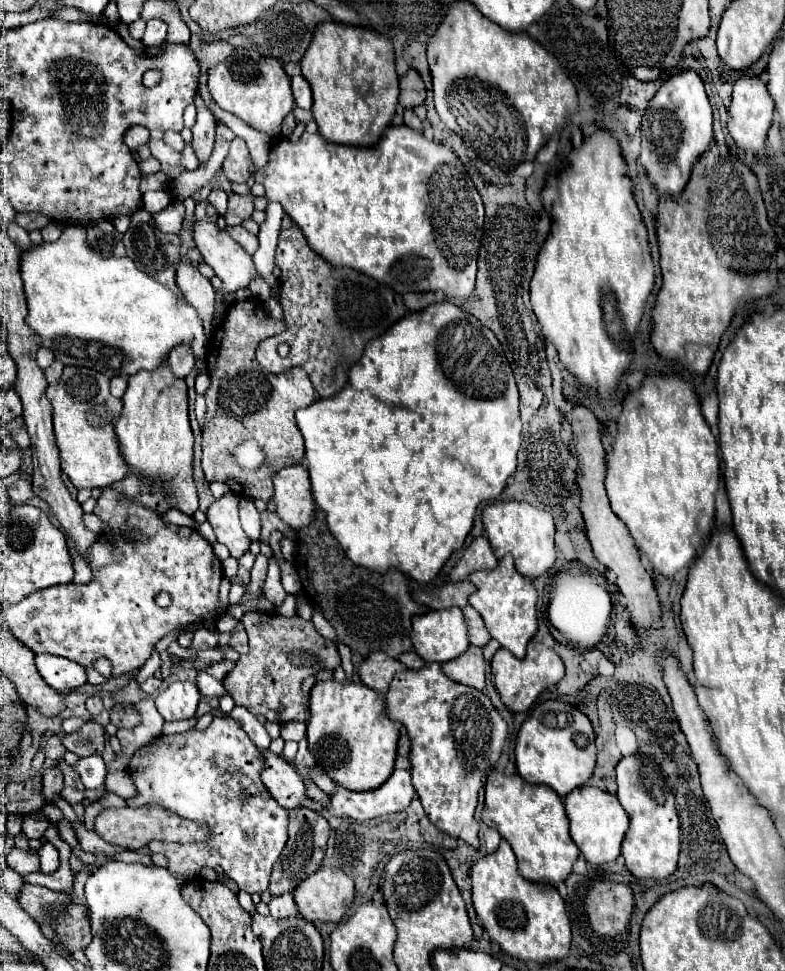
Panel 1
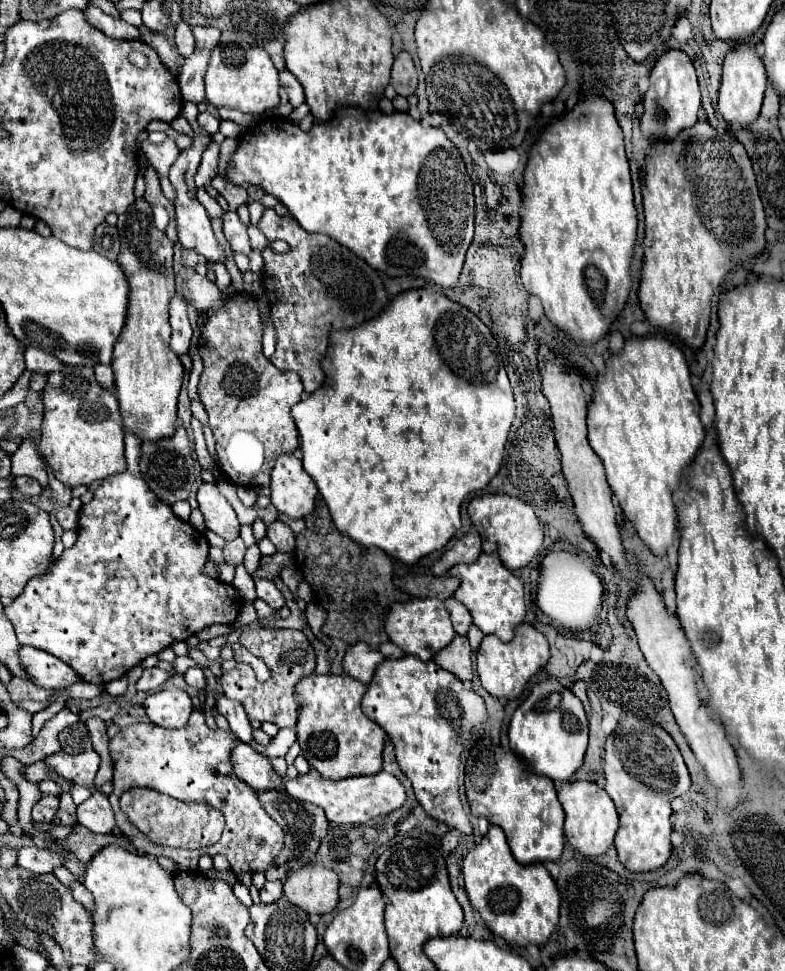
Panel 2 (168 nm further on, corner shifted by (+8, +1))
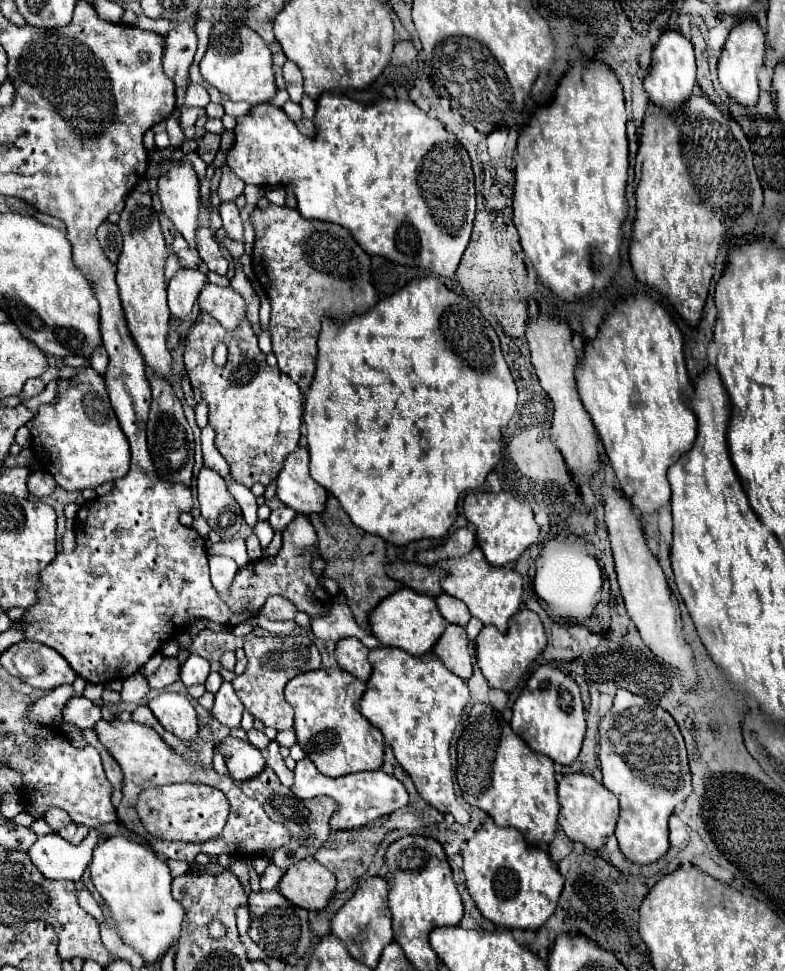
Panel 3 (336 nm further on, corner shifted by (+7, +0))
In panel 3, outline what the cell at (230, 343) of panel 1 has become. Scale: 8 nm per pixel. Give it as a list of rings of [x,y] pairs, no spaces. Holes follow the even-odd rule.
[[[202,312],[186,336],[184,366],[190,376],[192,390],[198,390],[202,400],[208,404],[208,424],[216,432],[216,450],[230,464],[234,480],[244,484],[246,488],[252,488],[256,482],[268,486],[282,470],[286,456],[298,448],[304,402],[300,388],[284,372],[268,366],[266,354],[258,348],[258,338],[252,332],[248,320],[244,320],[236,330],[224,330],[212,316]],[[218,342],[224,342],[228,346],[228,362],[224,366],[216,366],[212,362],[212,352]]]

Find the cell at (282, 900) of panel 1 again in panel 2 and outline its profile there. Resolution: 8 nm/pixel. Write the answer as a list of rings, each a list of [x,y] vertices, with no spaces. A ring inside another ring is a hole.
[[[267,881],[261,889],[261,901],[263,903],[279,901],[281,895],[283,895],[283,883],[281,881]]]

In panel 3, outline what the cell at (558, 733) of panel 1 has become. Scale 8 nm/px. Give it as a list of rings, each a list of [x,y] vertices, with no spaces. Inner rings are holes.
[[[550,664],[538,666],[512,706],[510,724],[512,724],[512,730],[520,738],[524,738],[524,742],[532,750],[546,754],[554,762],[560,762],[564,766],[572,764],[580,754],[582,740],[586,734],[586,716],[584,716],[578,684],[556,666],[550,666]]]

